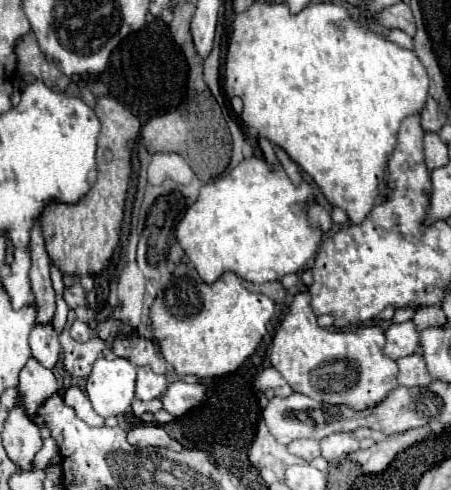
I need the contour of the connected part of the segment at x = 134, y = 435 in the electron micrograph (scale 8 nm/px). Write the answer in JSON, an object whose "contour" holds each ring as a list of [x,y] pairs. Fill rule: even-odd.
{"contour":[[[142,424],[142,426],[136,426],[128,432],[128,440],[130,444],[134,446],[162,446],[162,448],[168,448],[168,450],[174,450],[174,452],[180,452],[182,450],[182,444],[172,440],[166,430],[158,424]]]}

